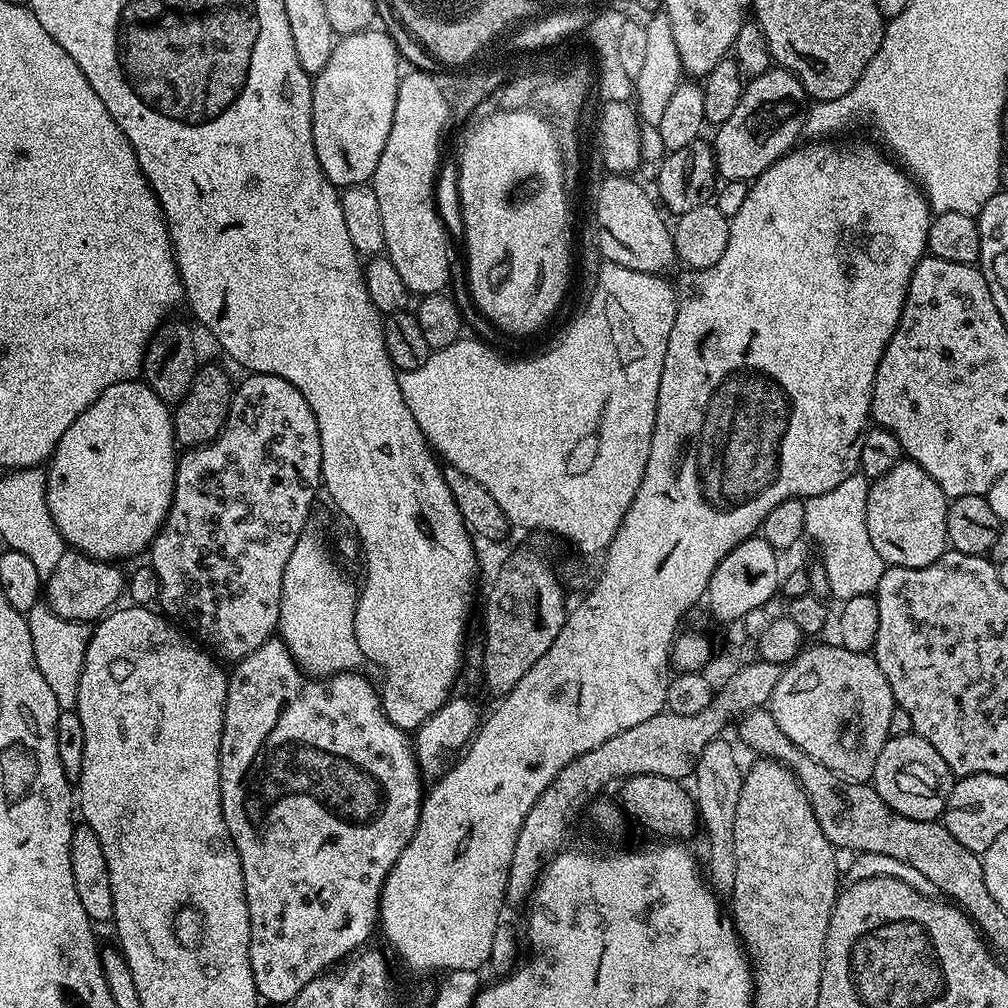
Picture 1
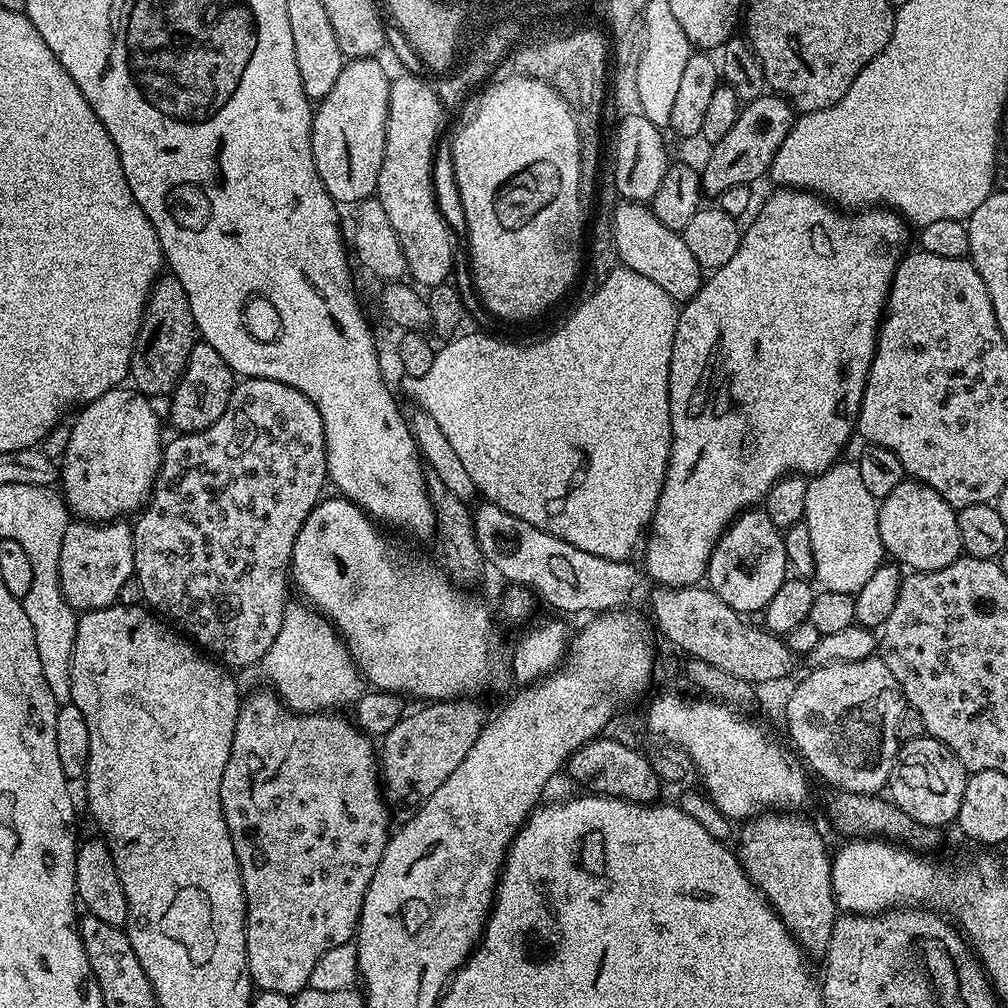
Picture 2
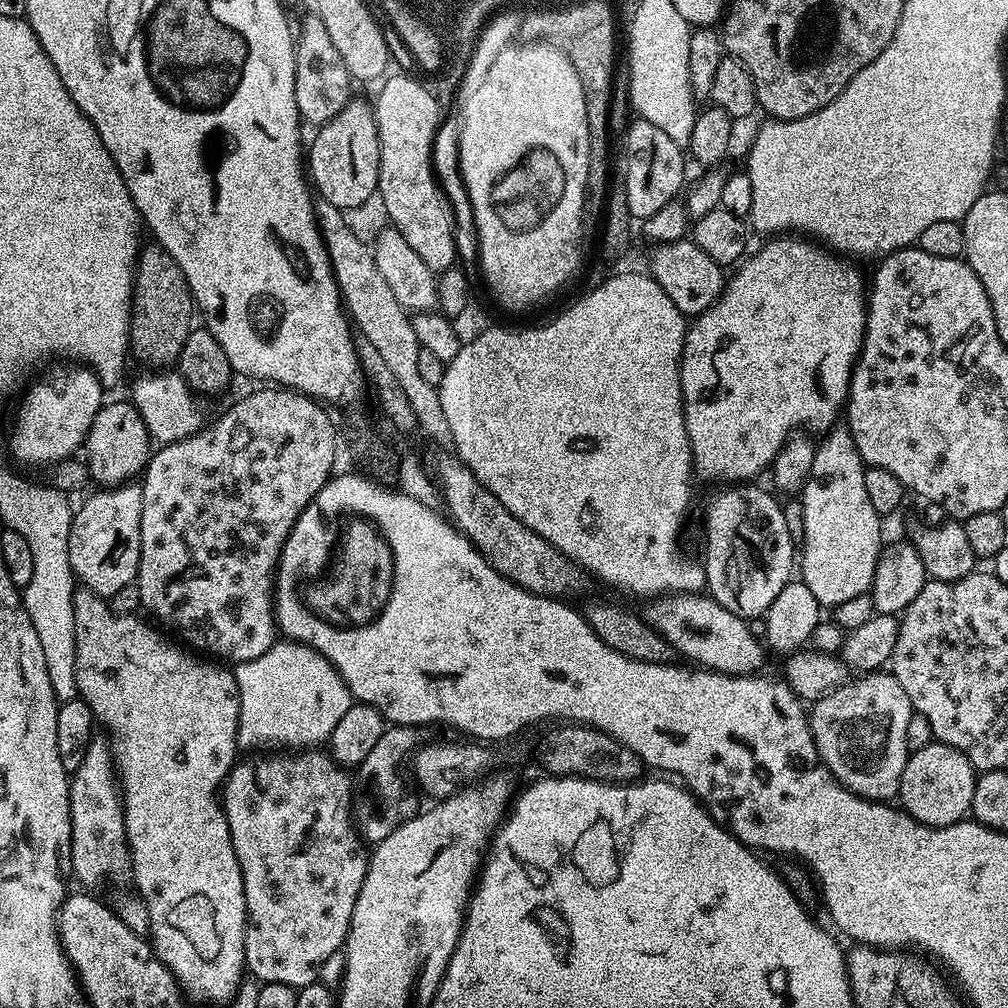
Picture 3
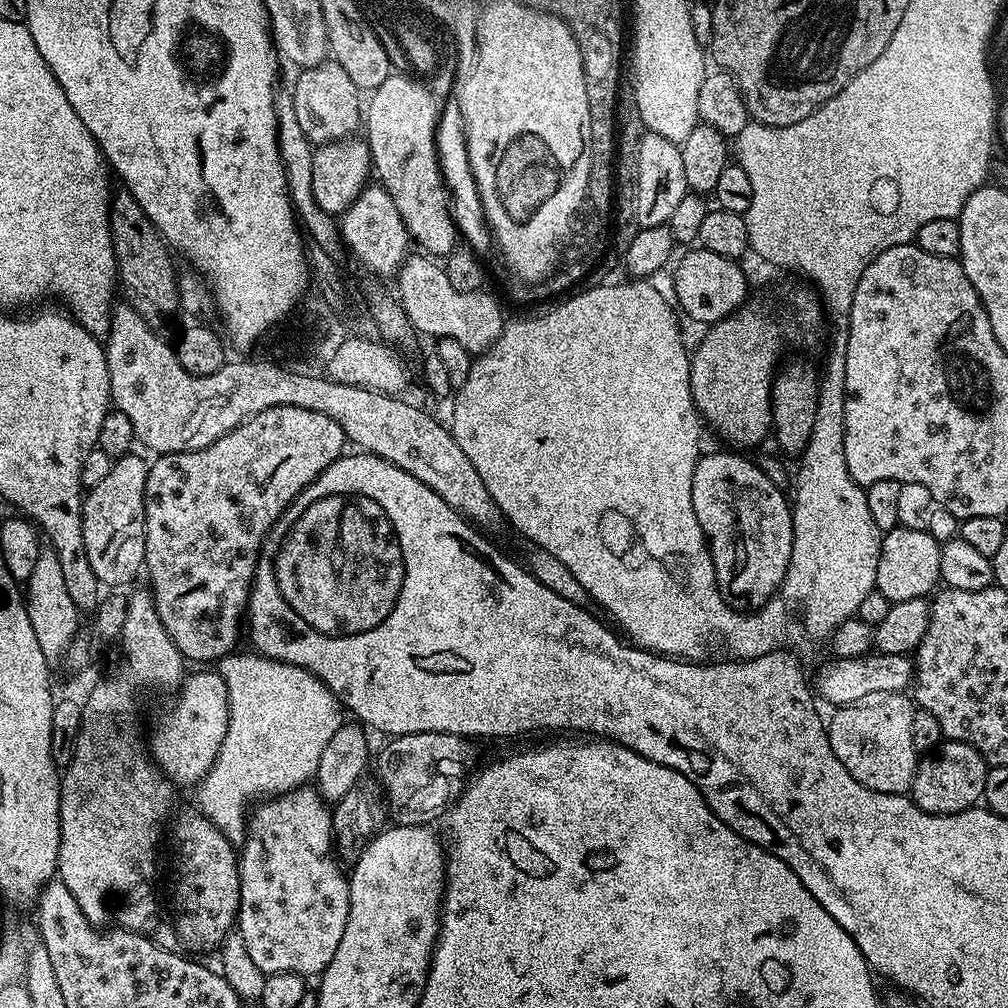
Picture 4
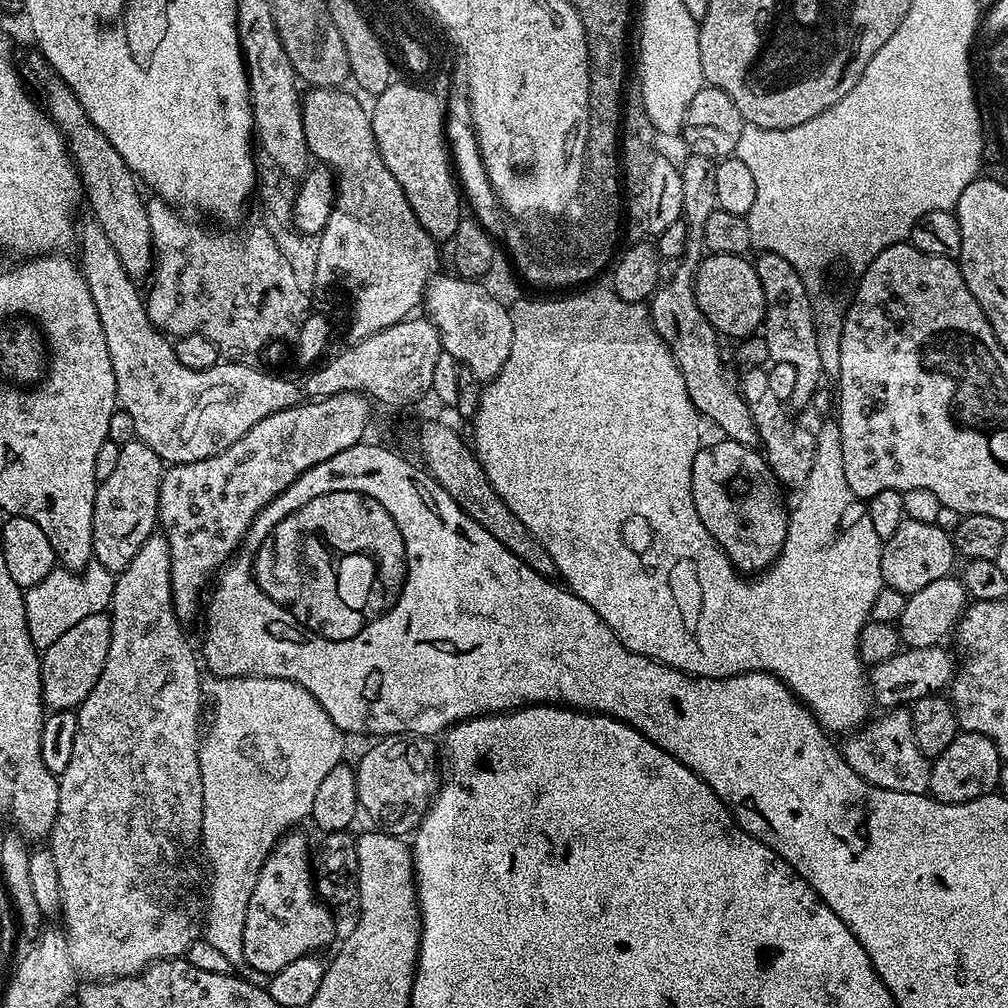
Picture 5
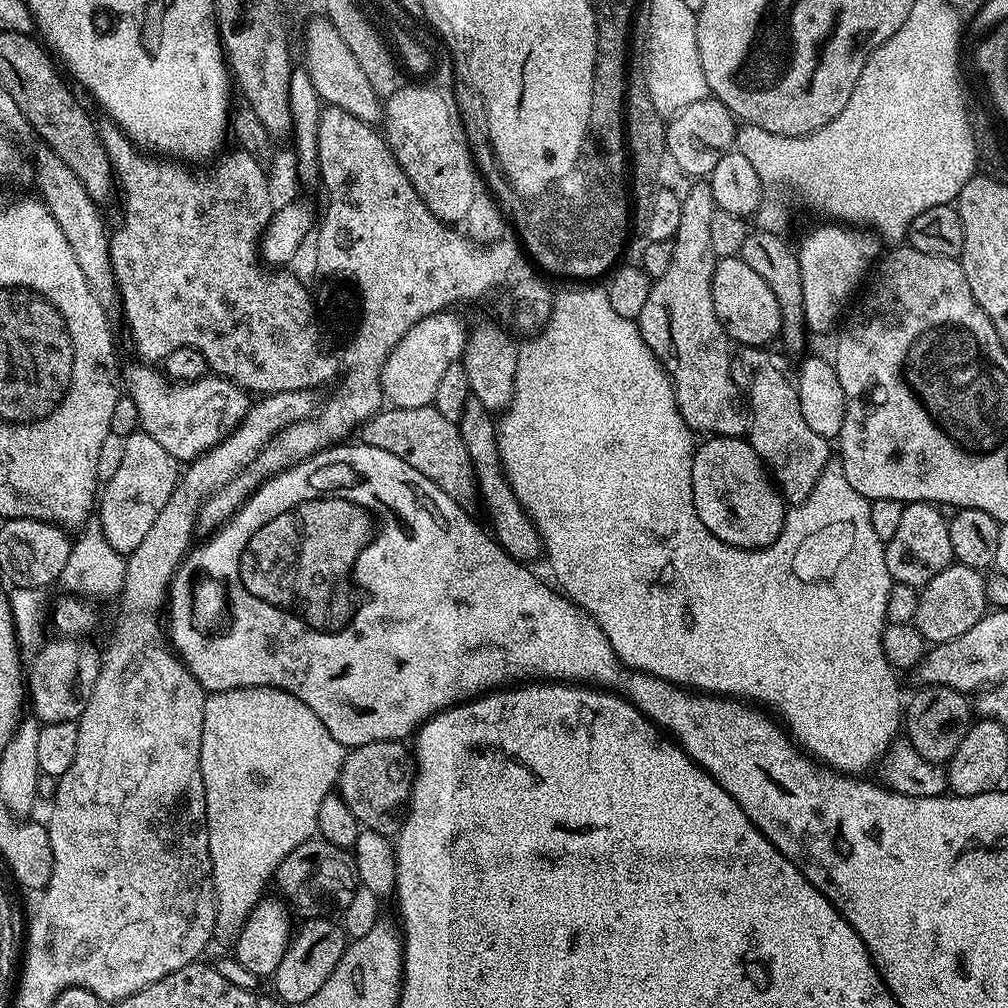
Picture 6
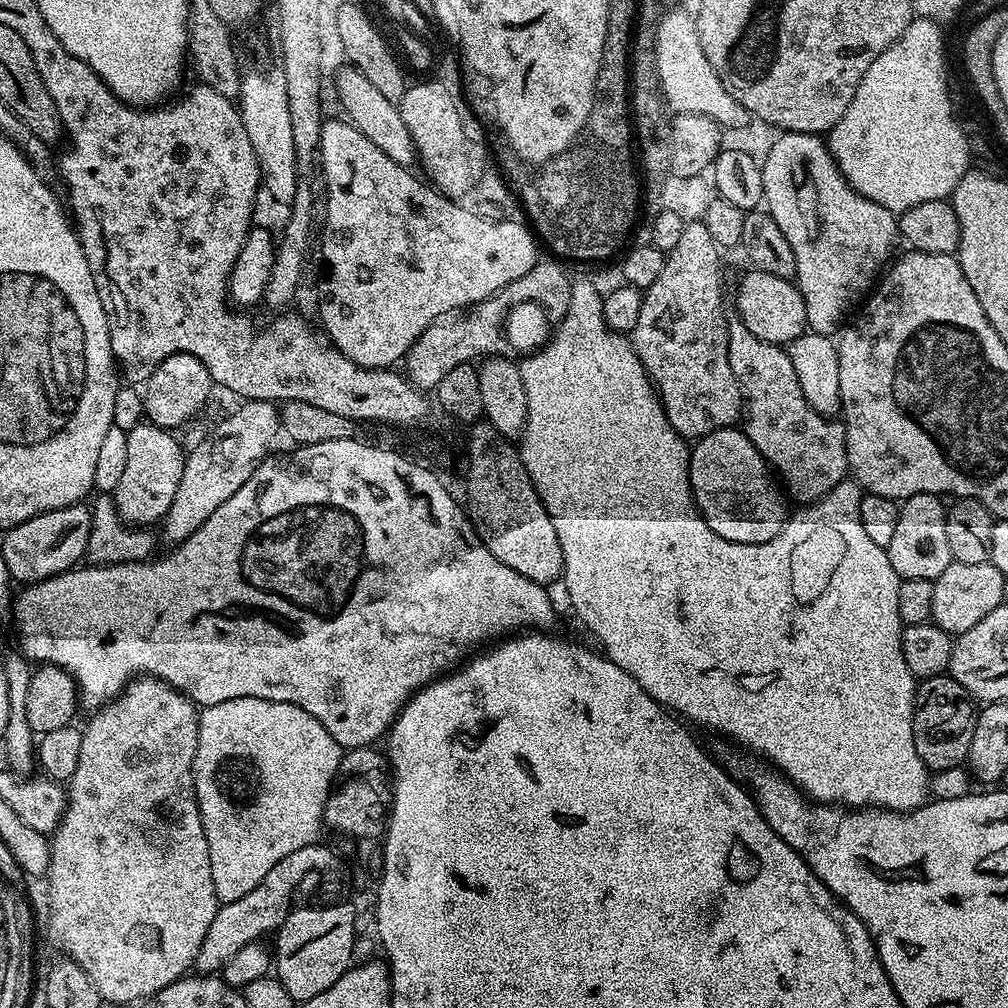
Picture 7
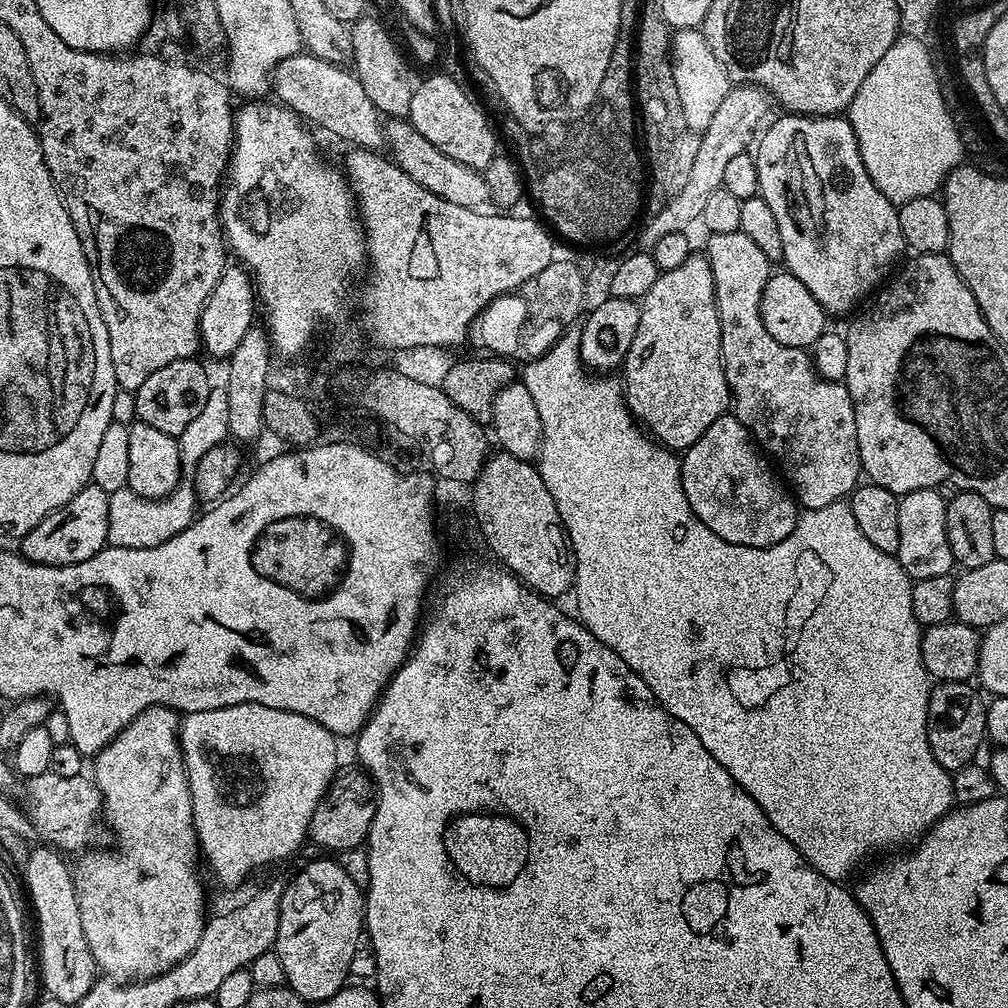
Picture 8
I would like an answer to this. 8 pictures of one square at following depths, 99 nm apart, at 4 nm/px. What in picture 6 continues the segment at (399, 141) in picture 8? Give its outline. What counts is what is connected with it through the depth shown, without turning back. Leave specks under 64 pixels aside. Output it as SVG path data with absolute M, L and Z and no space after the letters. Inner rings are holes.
M319 14L304 28L304 61L302 67L310 74L314 88L318 90L321 101L333 108L346 110L346 114L354 114L362 122L375 125L382 116L382 100L376 95L374 86L366 79L362 66L358 66L358 58L350 51L350 46L342 42L342 34L334 30L327 15Z

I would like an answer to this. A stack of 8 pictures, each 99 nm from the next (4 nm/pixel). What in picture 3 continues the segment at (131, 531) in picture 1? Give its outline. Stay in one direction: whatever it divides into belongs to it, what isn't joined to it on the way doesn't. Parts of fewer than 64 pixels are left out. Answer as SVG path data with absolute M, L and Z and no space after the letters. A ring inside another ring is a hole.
M131 402L125 404L105 403L94 418L88 438L82 448L86 455L88 474L100 486L115 486L135 481L148 466L150 455L148 430Z

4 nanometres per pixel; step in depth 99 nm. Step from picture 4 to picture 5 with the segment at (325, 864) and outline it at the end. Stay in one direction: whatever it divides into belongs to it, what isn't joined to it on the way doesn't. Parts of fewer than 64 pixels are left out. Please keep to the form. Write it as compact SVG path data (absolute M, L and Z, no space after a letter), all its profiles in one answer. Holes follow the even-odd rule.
M300 830L285 832L283 838L264 859L264 865L258 874L258 882L254 882L254 894L250 894L250 906L246 906L246 926L242 934L244 964L259 972L271 974L290 966L290 962L298 958L319 953L319 948L326 947L336 932L332 912L333 909L321 902L314 891L314 868L310 863L307 838Z

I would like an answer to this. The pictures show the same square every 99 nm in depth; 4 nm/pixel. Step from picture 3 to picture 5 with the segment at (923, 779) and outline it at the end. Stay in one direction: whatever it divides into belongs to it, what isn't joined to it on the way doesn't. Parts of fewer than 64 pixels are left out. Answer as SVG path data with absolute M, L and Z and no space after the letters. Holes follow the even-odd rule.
M957 731L954 742L942 750L930 764L928 792L943 804L970 802L979 796L991 796L997 791L998 770L1002 757L994 742L977 732Z

